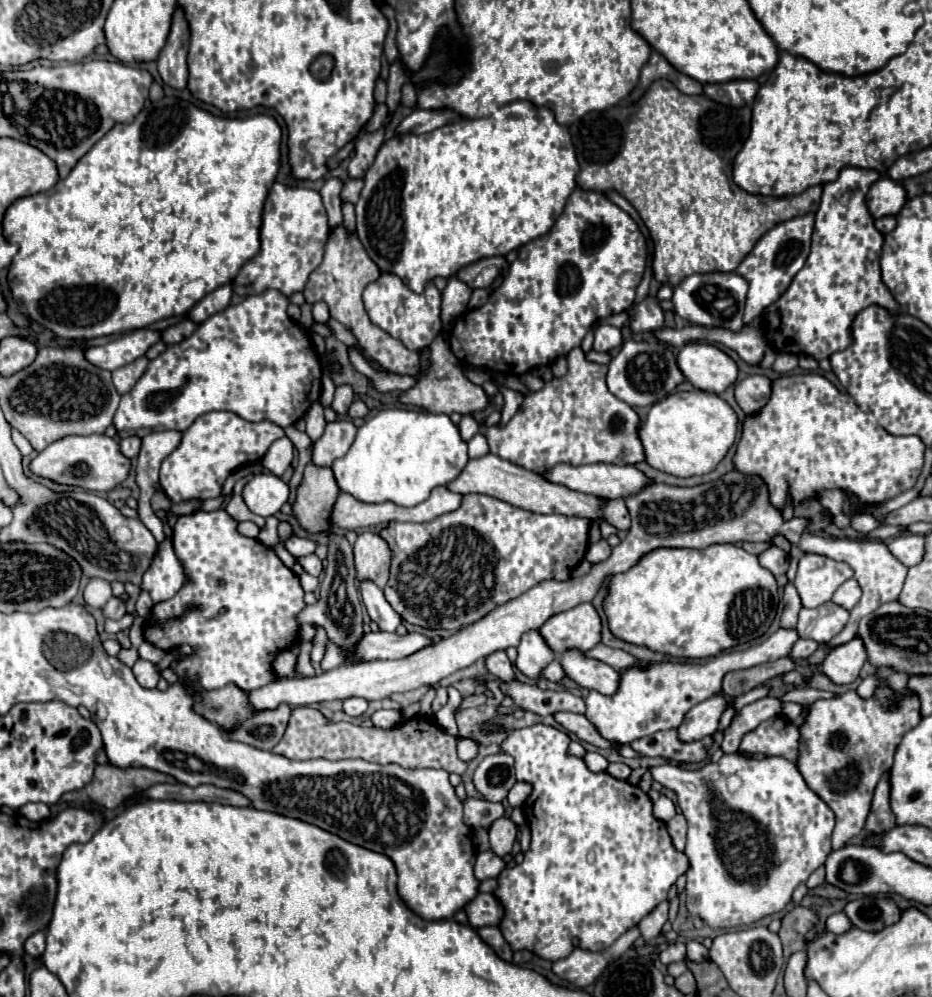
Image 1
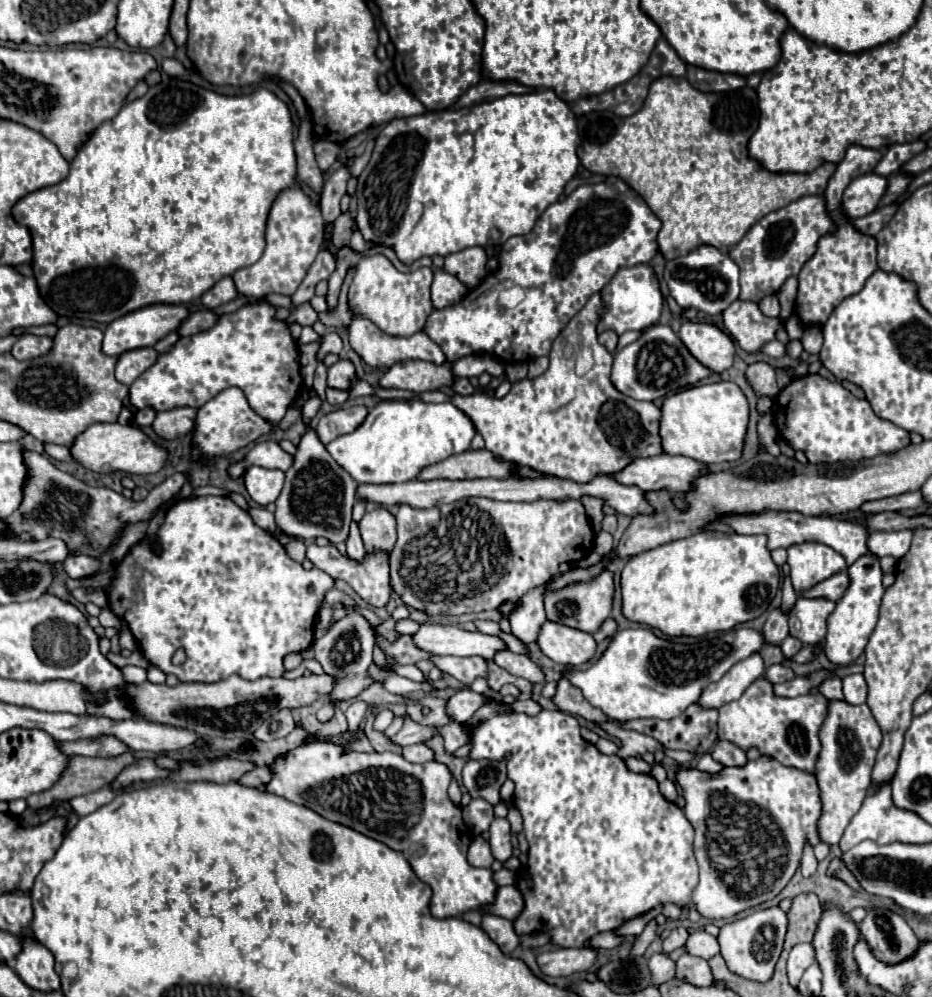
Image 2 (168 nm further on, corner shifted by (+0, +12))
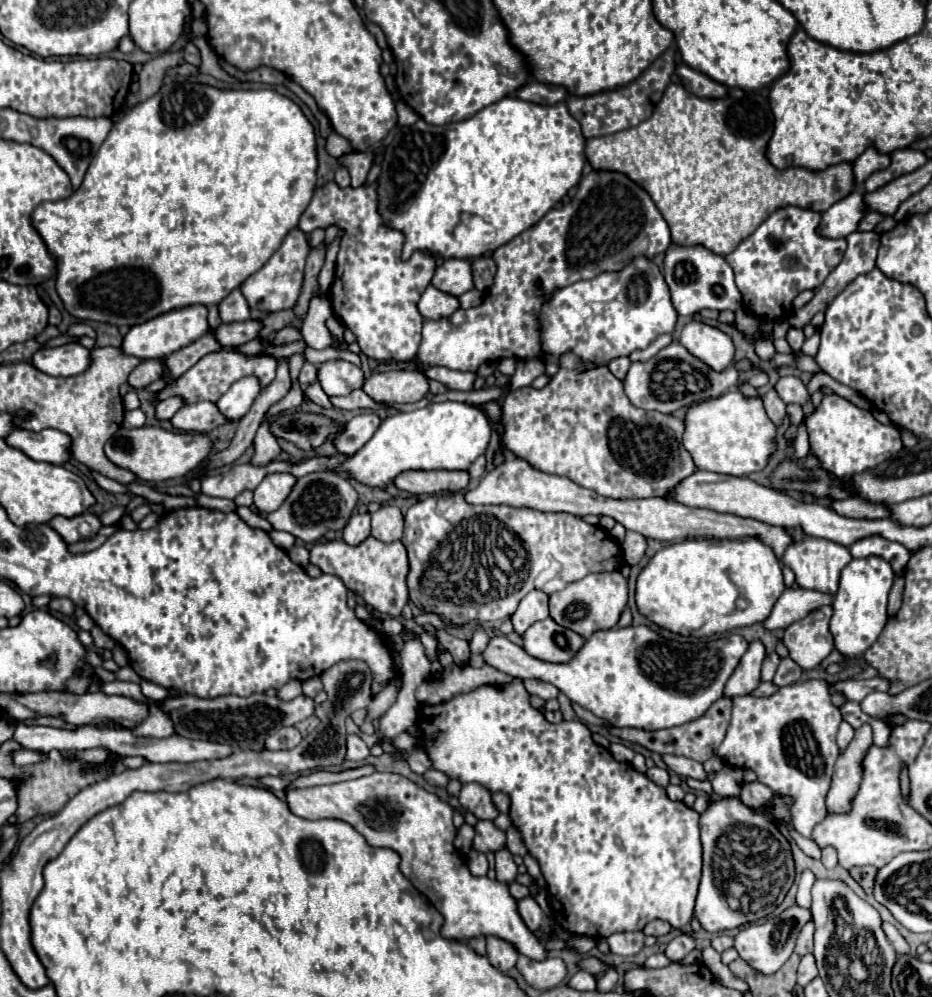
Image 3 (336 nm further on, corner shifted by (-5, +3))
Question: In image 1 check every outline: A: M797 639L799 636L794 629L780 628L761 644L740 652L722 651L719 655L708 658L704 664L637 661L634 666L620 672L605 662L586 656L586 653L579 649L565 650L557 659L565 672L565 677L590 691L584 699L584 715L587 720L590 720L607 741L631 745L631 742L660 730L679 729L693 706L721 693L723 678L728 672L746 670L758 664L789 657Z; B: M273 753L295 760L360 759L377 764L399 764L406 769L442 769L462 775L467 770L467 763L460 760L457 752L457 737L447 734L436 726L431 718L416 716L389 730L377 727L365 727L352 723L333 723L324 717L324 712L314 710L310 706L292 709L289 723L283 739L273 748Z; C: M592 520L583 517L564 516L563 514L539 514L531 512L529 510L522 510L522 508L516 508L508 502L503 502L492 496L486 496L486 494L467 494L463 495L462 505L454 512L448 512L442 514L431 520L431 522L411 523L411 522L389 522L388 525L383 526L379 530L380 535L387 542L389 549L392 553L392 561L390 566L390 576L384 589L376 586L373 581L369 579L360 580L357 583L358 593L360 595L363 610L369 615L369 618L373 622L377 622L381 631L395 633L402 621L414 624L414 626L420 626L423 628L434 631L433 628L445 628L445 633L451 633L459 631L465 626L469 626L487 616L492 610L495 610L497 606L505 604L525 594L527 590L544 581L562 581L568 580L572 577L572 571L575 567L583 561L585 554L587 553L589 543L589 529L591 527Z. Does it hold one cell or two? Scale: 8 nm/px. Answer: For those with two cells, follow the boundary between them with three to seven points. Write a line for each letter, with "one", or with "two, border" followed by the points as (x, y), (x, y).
A: two, border (620, 672), (617, 688), (612, 693), (605, 694), (596, 689), (589, 690)
B: one
C: two, border (384, 589), (384, 598), (402, 620)

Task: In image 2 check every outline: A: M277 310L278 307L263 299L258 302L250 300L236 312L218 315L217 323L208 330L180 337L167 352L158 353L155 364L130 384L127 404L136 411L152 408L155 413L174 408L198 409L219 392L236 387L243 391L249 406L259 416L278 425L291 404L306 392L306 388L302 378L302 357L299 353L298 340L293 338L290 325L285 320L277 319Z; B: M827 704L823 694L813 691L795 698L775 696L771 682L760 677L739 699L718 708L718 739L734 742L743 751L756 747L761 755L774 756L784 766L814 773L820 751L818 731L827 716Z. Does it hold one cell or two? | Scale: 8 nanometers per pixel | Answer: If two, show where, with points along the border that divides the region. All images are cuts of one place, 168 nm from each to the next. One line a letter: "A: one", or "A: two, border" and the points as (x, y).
A: one
B: one

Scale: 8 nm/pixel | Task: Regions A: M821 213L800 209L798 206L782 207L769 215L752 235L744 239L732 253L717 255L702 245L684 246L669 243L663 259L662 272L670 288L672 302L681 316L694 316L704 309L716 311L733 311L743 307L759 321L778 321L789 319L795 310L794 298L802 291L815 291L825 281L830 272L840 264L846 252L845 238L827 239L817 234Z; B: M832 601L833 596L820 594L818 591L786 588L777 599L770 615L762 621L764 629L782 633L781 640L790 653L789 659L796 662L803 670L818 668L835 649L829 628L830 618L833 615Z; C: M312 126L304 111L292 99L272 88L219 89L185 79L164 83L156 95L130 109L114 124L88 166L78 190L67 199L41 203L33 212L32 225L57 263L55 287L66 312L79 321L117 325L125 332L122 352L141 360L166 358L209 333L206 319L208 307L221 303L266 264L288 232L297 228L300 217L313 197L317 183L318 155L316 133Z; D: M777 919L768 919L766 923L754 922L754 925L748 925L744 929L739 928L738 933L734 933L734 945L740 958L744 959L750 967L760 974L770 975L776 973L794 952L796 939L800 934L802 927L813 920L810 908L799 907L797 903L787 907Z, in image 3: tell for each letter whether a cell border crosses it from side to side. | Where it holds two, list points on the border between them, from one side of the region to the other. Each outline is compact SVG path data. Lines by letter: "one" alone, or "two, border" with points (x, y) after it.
A: two, border (724, 256), (725, 262), (733, 273), (742, 306)
B: two, border (830, 605), (824, 604), (810, 610), (801, 618), (790, 622), (780, 631)
C: two, border (208, 306), (196, 303), (175, 308), (135, 324), (125, 332)
D: one

